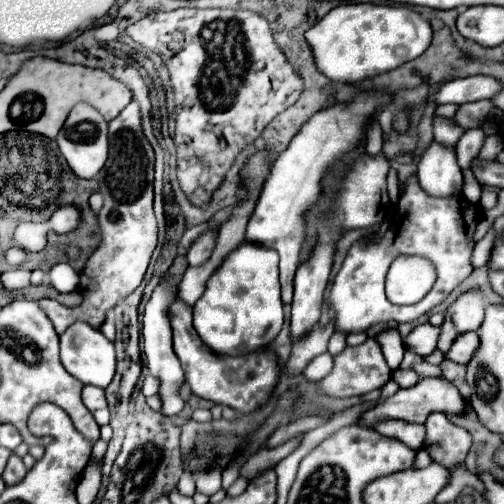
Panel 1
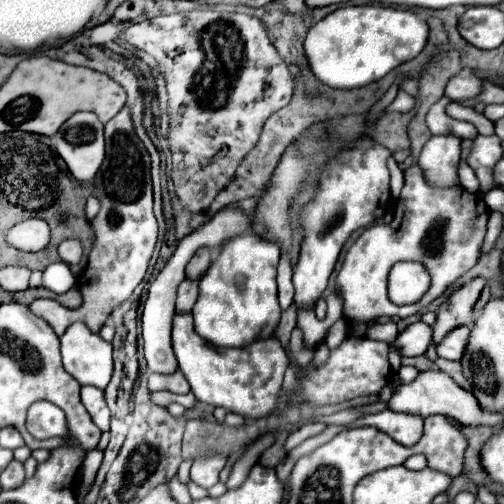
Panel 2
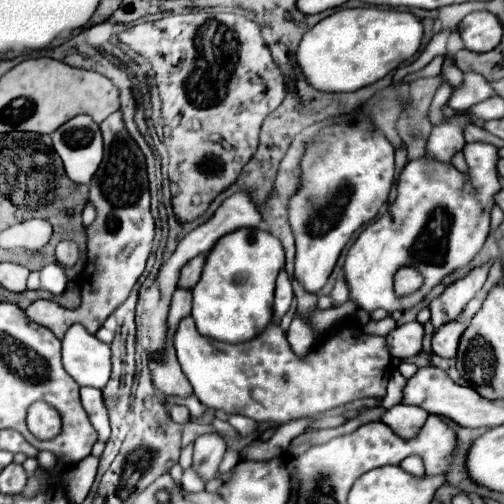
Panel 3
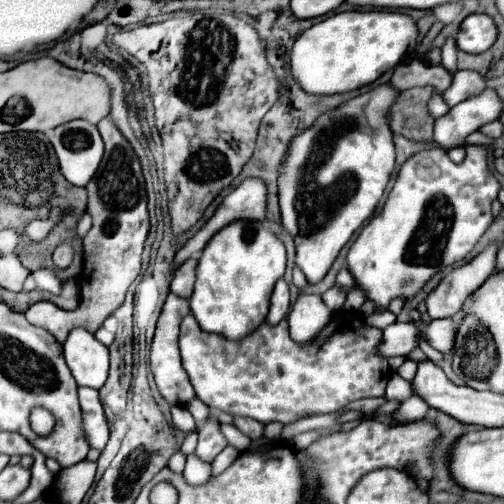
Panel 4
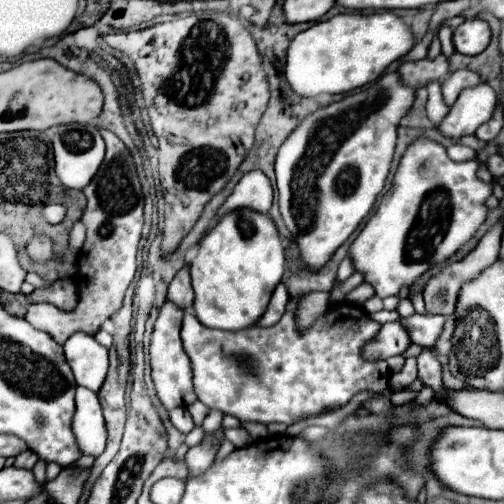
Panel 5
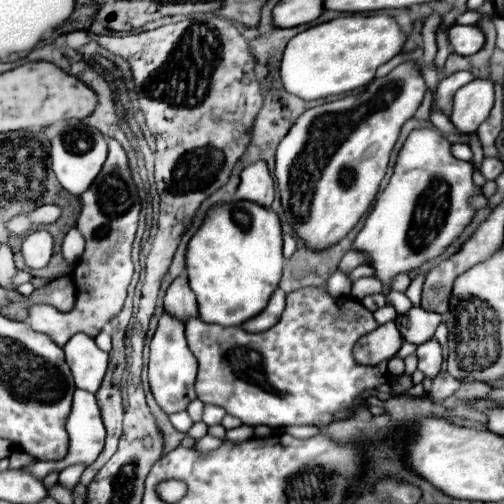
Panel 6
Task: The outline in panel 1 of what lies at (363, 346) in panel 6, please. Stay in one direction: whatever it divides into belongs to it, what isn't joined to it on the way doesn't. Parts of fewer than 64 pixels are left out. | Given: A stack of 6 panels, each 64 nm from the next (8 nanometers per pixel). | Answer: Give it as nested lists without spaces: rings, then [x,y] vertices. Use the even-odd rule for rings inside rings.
[[[420,324],[408,334],[406,346],[420,356],[430,356],[436,350],[438,338],[440,338],[440,328],[432,324]]]

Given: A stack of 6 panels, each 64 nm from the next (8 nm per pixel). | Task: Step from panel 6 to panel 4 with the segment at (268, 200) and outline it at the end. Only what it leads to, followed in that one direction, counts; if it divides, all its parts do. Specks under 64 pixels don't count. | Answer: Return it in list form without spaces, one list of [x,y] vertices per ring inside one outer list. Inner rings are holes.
[[[256,178],[244,180],[236,190],[232,190],[224,202],[216,208],[214,216],[176,252],[174,270],[194,252],[204,250],[208,240],[220,232],[224,226],[236,220],[264,220],[266,214],[266,184]]]

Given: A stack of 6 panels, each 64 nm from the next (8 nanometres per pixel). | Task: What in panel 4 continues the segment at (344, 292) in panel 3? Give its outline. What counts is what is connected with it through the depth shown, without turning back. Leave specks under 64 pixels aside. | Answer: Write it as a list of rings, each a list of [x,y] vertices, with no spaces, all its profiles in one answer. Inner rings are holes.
[[[342,268],[340,274],[338,274],[338,278],[336,278],[336,284],[338,284],[338,288],[342,288],[348,294],[354,288],[354,278],[350,276],[350,272],[346,268]]]

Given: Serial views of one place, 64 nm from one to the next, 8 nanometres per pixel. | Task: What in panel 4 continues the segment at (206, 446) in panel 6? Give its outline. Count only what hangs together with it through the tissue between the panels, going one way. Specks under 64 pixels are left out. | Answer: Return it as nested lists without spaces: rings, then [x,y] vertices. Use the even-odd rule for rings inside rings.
[[[192,454],[192,456],[188,456],[188,460],[186,460],[184,480],[186,480],[190,486],[200,486],[200,484],[204,484],[204,482],[208,480],[210,470],[212,470],[210,464],[204,464],[202,460],[198,460],[198,458]]]

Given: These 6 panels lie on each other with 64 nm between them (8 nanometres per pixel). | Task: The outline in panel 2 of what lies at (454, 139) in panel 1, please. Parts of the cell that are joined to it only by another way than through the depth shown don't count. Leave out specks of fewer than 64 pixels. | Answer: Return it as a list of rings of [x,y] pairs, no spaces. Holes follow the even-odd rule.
[[[440,98],[428,112],[426,116],[426,122],[428,122],[428,128],[432,134],[452,134],[452,136],[459,136],[460,138],[467,139],[472,136],[476,137],[476,128],[470,124],[470,122],[460,122],[460,120],[454,120],[450,116],[446,116],[444,108],[446,108],[448,100]]]

